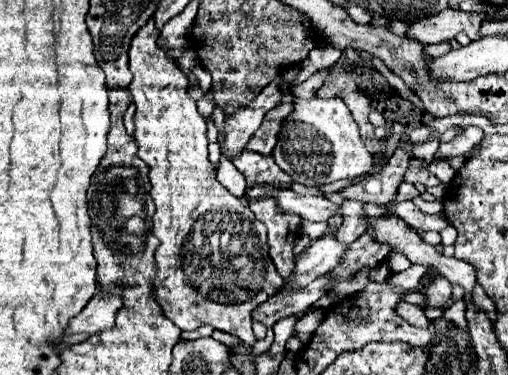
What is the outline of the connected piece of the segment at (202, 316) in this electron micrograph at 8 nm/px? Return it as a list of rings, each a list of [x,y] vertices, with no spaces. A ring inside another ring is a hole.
[[[149,20],[137,32],[129,48],[129,70],[133,74],[129,92],[137,104],[133,136],[139,146],[139,158],[149,164],[149,180],[153,186],[151,198],[157,208],[153,216],[153,236],[161,242],[155,250],[157,272],[151,282],[155,288],[155,300],[163,308],[163,316],[167,316],[181,330],[197,330],[203,324],[211,324],[215,330],[253,344],[255,334],[251,330],[251,312],[283,286],[283,278],[275,272],[275,264],[269,258],[267,240],[259,238],[265,234],[265,226],[261,222],[257,224],[253,212],[241,198],[235,198],[217,182],[217,172],[211,168],[207,158],[207,124],[197,112],[197,104],[187,94],[187,76],[177,68],[175,60],[167,58],[167,50],[159,48],[157,40],[159,30],[153,20]],[[227,230],[231,234],[219,234],[217,240],[215,232]],[[247,234],[255,234],[255,240],[245,238]],[[209,266],[219,272],[211,272],[209,276]]]

